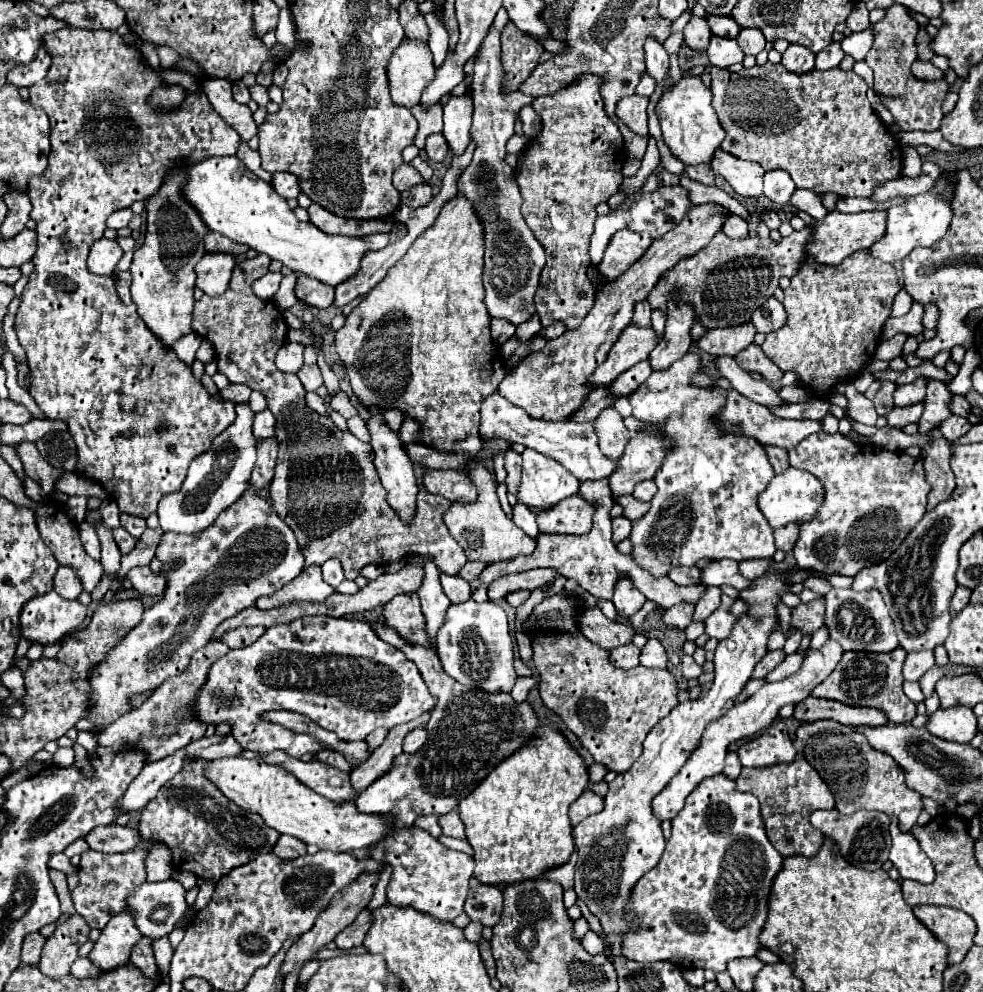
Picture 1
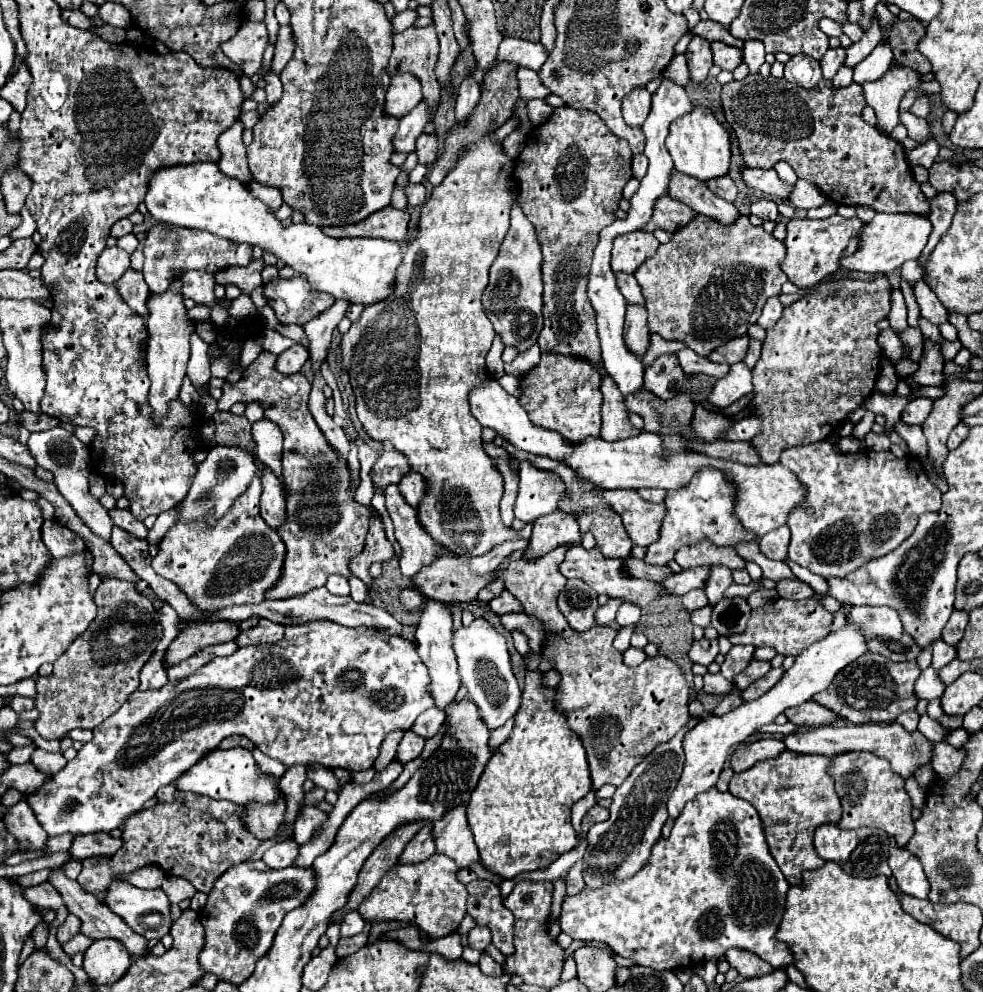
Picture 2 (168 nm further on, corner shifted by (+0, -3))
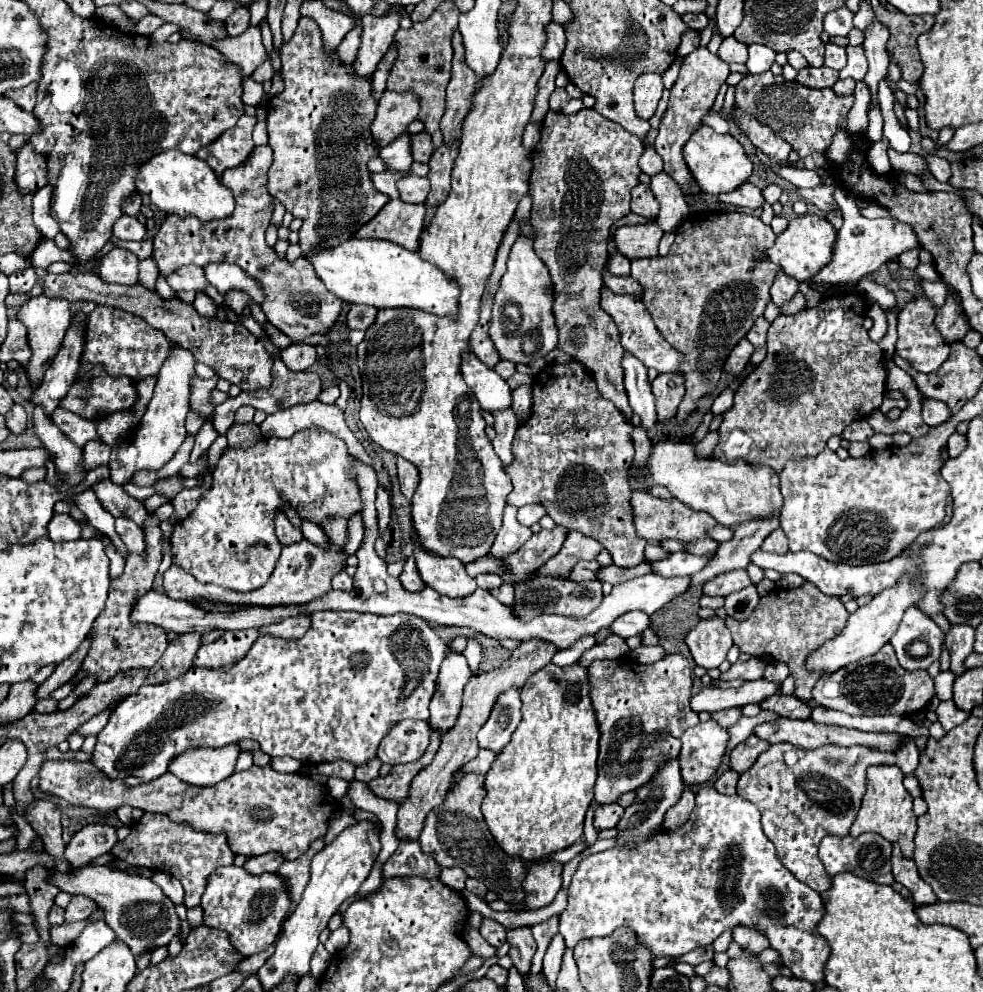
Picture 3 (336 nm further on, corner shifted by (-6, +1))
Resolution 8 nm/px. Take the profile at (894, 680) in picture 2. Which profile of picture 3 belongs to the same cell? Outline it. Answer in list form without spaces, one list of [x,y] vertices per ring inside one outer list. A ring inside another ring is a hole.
[[[887,643],[879,653],[845,665],[829,677],[821,677],[813,687],[813,701],[821,707],[837,709],[847,715],[903,715],[909,717],[927,707],[935,695],[933,679],[925,669],[903,671],[893,647]]]

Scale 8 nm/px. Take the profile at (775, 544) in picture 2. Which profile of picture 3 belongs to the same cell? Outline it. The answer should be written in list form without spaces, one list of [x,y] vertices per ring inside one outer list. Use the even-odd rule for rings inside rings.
[[[779,527],[773,533],[769,533],[769,537],[763,541],[761,549],[763,551],[769,551],[769,553],[779,553],[779,555],[787,553],[789,551],[789,545],[787,545],[787,535],[783,533],[783,529]]]

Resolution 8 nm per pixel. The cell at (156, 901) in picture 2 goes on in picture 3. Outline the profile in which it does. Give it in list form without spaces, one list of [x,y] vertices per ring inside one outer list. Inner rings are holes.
[[[81,867],[71,875],[55,873],[51,881],[61,891],[71,895],[85,895],[97,901],[97,905],[105,911],[105,923],[115,931],[117,939],[129,945],[135,957],[143,951],[153,951],[161,945],[167,945],[179,933],[179,917],[175,913],[175,905],[161,891],[161,887],[147,877],[131,877],[107,867]]]

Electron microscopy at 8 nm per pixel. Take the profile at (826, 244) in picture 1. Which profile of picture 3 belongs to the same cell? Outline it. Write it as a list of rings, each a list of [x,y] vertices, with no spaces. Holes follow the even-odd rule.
[[[805,213],[789,221],[789,227],[777,237],[775,245],[769,249],[767,255],[773,263],[781,265],[781,269],[789,273],[793,279],[809,283],[811,277],[815,277],[815,273],[819,273],[819,269],[823,269],[823,265],[831,261],[831,249],[833,249],[835,237],[837,237],[837,229],[825,217],[815,217]]]

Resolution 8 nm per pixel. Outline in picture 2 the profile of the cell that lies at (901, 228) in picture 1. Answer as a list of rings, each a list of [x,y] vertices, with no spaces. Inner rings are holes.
[[[877,213],[869,223],[865,223],[859,235],[859,247],[853,255],[841,257],[839,265],[849,271],[865,271],[865,273],[889,273],[901,267],[909,259],[917,259],[927,245],[927,237],[931,233],[931,221],[925,217],[913,217],[911,213]]]

